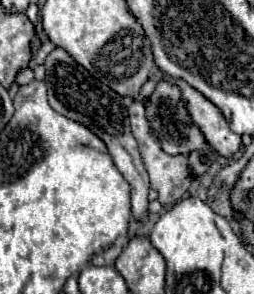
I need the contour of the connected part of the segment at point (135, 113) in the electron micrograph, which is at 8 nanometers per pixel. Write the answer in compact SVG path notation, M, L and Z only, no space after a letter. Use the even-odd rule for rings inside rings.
M146 99L144 101L134 101L128 107L128 115L130 115L130 125L132 125L132 133L140 145L140 153L146 165L146 171L150 175L150 187L154 191L158 191L158 201L164 207L174 205L178 199L184 197L184 193L188 191L190 183L192 183L192 173L188 171L188 157L186 155L168 155L162 151L162 145L158 141L158 137L152 135L150 129L150 121L146 119Z

